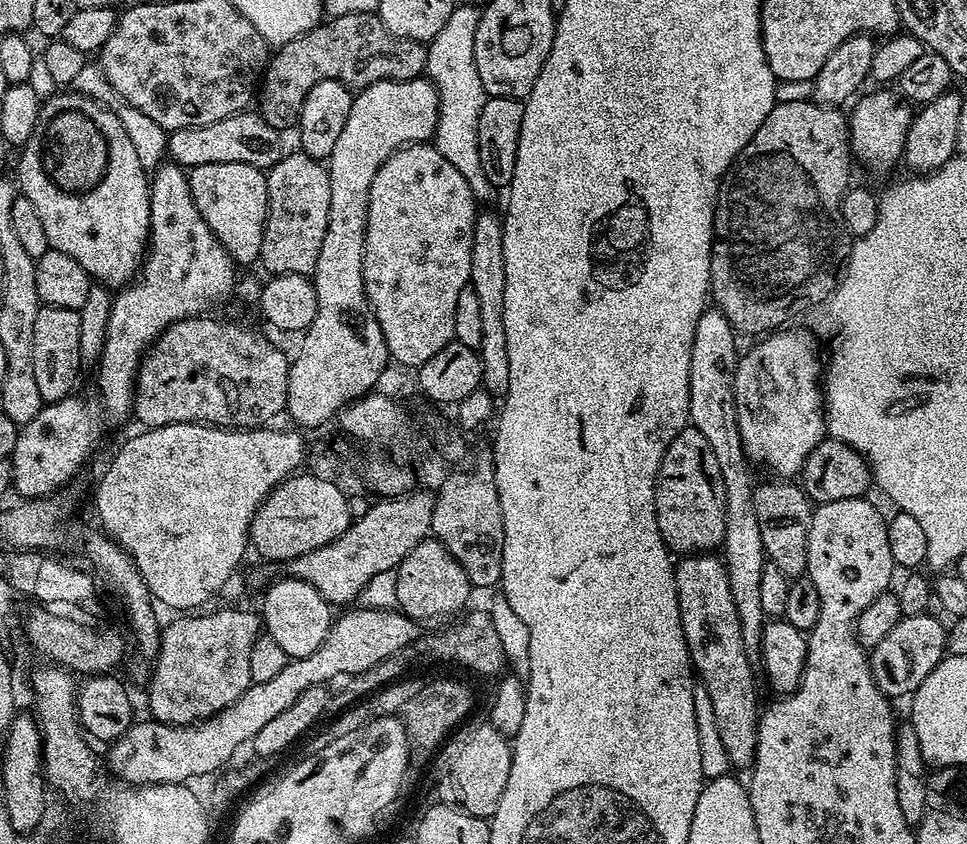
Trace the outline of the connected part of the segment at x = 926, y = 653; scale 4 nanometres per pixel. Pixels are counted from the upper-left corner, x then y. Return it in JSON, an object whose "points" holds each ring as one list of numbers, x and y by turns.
{"points":[[932,614,901,615,894,630,890,630,890,634,886,634,886,638,878,642,878,646,870,649,868,664,872,667,874,682,889,698,911,697,918,686,926,682,926,674,930,674,930,670,934,670,934,666,938,666,938,662,944,659,947,646,945,625,940,625]]}

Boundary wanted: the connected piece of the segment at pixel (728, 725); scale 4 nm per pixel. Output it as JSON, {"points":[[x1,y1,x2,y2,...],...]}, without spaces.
{"points":[[688,554,683,557,684,560,675,565,676,570,676,597,678,598,678,610,680,611,680,617,682,618,682,630,684,631,684,637,686,638,686,646,688,647,688,656,692,659,692,666,695,675,700,676,699,683,706,690,706,694,710,694,710,703,714,705,714,722,718,726,718,734,722,741,722,747,726,749,726,758,730,758,732,768,738,770,738,768,747,769,752,763,752,759,756,757,756,746,758,740,758,730,756,729,760,725,760,714,762,711,762,704,756,701,756,678,752,674,754,672,754,666,748,661,748,655,744,649,744,643,742,642,742,630,740,629,740,623,738,622,738,610,734,610,734,598,730,594,730,578,728,577,728,571,724,568,724,561,719,555,716,554]]}

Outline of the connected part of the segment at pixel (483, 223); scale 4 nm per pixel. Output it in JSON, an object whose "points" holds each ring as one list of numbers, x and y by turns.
{"points":[[481,211,474,222,474,242,470,250,470,278,468,283,478,294,482,309,482,342,479,346,482,362,482,386,490,395,502,398,510,386,510,358,506,355,506,257,503,254,504,222,499,215]]}

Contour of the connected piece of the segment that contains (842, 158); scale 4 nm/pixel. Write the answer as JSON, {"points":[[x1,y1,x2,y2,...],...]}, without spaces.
{"points":[[811,99,800,102,782,102,766,114,766,122,758,126,758,134,750,143,740,151,740,156,733,162,731,168,724,175,720,183,720,193,716,195,716,213,714,214,714,226,712,227,712,261,710,262,710,274,712,275,712,286,710,289,710,300,715,307,730,322,730,326,737,333,760,332,759,334,771,334,783,329,784,324,791,316,812,308,815,304,823,305,838,283,838,269,847,261,850,251,850,237,844,231,844,224,840,220,840,197,848,191,848,171,854,165,854,157,850,151,848,142,848,117,839,107,827,104,818,104]]}

